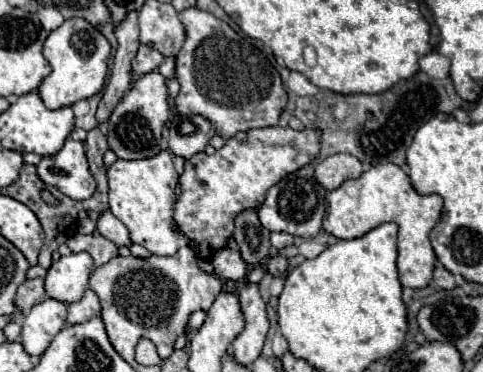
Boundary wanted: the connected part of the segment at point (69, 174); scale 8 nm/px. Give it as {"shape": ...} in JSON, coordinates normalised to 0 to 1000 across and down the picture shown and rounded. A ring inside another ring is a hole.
{"shape":[[[139,371],[135,392],[114,419],[85,425],[77,462],[97,500],[118,500],[151,538],[176,538],[197,516],[197,484],[180,446],[172,382]]]}

